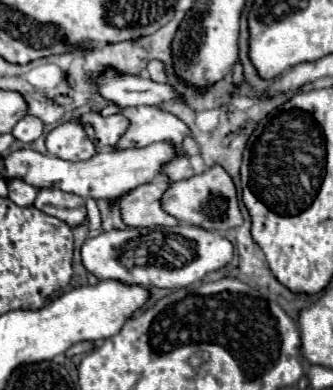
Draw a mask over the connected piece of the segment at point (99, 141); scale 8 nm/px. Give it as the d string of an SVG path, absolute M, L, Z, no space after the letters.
M84 113L80 115L80 123L88 123L94 127L96 135L94 135L94 143L98 149L108 149L112 147L120 135L126 131L128 127L128 119L122 113L110 115L110 117L102 117L100 113Z

